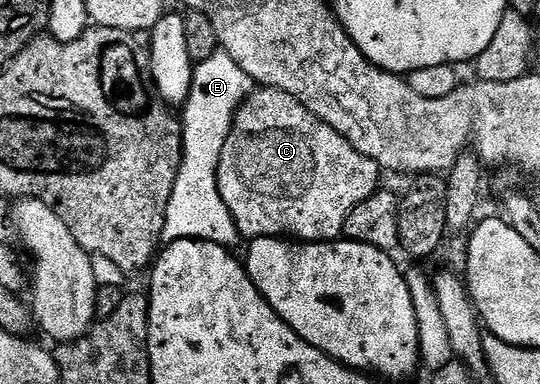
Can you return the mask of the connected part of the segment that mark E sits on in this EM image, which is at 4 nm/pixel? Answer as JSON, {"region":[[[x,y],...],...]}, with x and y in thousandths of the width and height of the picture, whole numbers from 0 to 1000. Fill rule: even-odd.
{"region":[[[411,130],[357,174],[352,245],[337,276],[341,388],[330,464],[322,474],[322,505],[315,536],[307,536],[306,628],[380,625],[424,651],[446,633],[441,589],[404,490],[404,432],[437,292],[469,237],[470,214],[456,182],[448,182],[448,172]]]}

